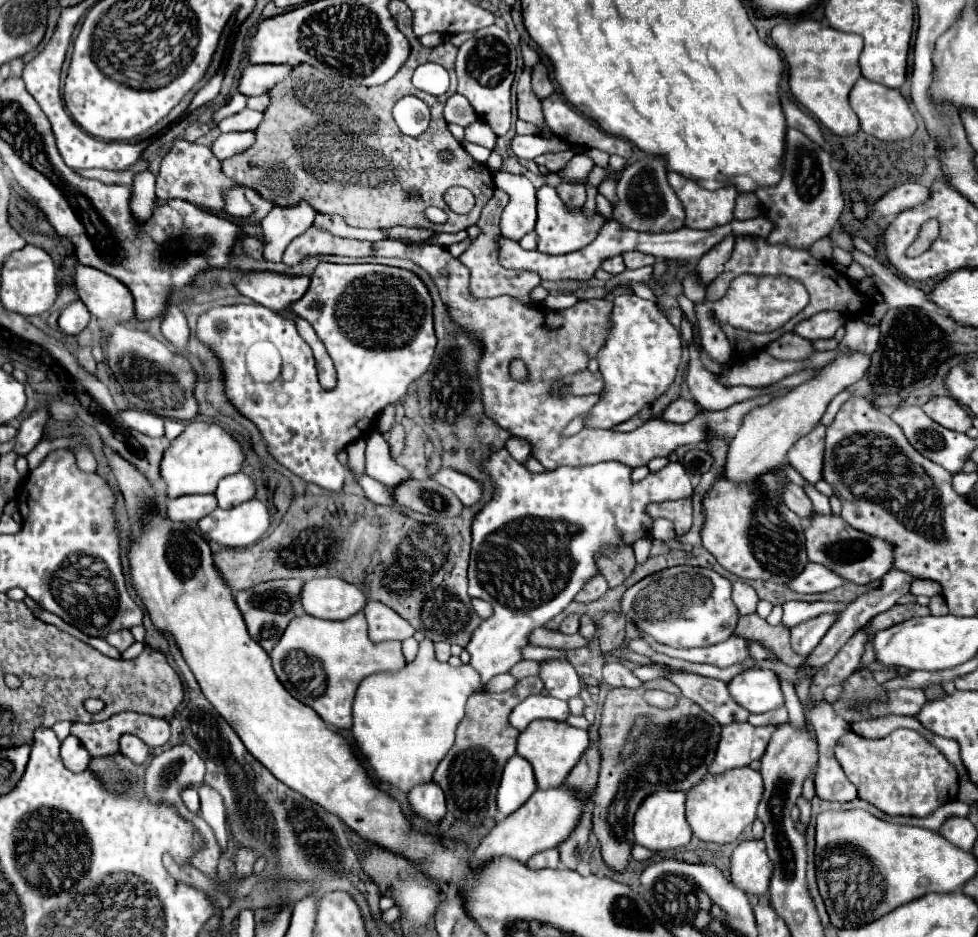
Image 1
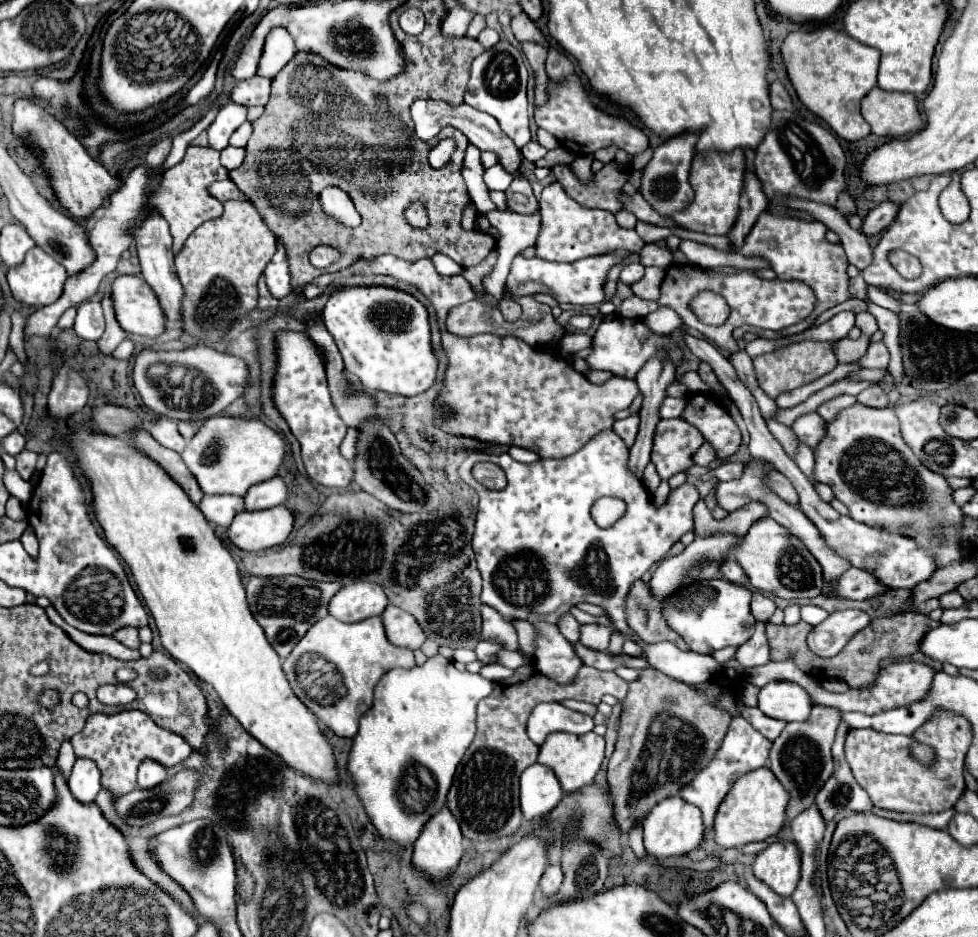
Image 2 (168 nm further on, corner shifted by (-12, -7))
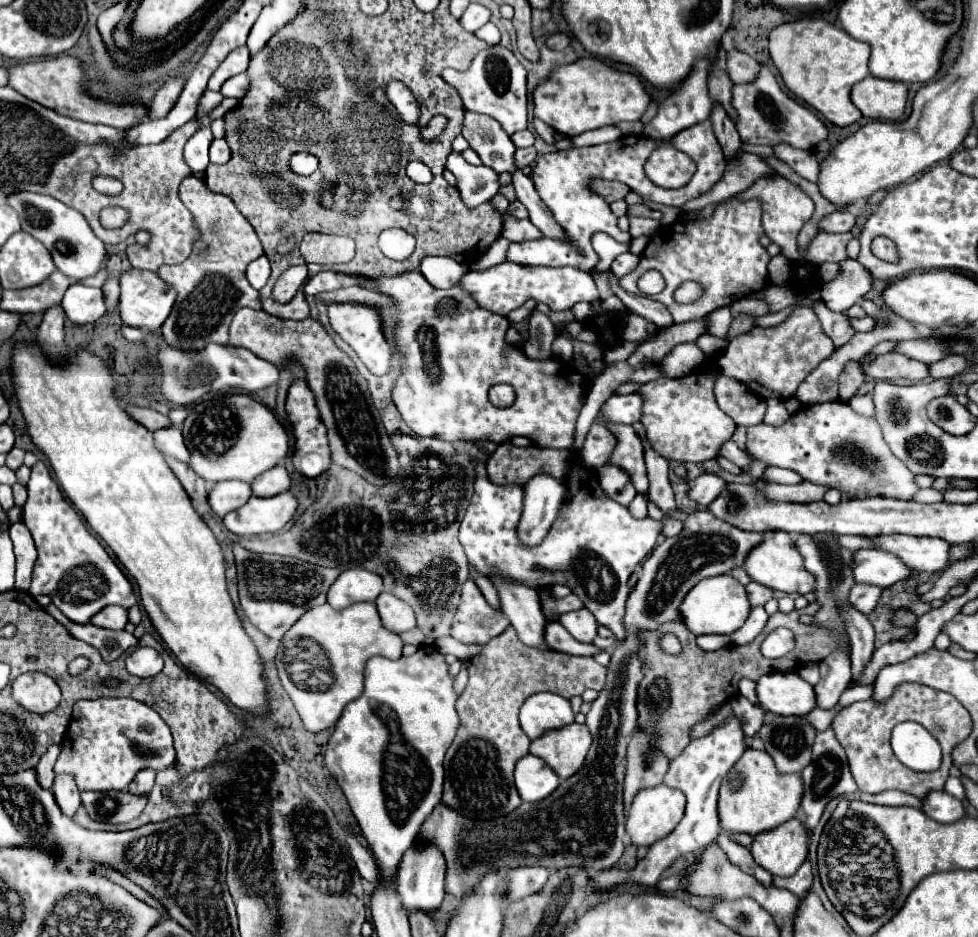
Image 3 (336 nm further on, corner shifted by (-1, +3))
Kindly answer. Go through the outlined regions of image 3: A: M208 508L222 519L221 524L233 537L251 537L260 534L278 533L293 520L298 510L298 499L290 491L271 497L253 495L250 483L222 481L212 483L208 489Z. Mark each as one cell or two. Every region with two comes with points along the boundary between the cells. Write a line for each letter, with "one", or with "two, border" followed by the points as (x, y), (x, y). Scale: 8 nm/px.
A: two, border (252, 494), (242, 505), (232, 509), (221, 518)

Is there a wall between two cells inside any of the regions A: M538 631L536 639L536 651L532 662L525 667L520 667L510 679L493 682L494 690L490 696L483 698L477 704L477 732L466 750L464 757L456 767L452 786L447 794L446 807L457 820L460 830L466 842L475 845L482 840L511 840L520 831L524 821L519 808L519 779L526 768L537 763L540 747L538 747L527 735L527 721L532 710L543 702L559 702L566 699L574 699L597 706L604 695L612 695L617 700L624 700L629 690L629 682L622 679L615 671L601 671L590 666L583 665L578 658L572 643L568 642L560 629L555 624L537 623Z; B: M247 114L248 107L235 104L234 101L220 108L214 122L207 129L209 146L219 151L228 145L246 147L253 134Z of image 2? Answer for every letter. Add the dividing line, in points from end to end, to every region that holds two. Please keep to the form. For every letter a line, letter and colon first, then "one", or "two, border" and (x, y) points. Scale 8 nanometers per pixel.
A: two, border (532, 661), (540, 672), (563, 686), (567, 686), (576, 680), (579, 667), (582, 664)
B: two, border (247, 121), (244, 121), (231, 134), (228, 140), (229, 144)

